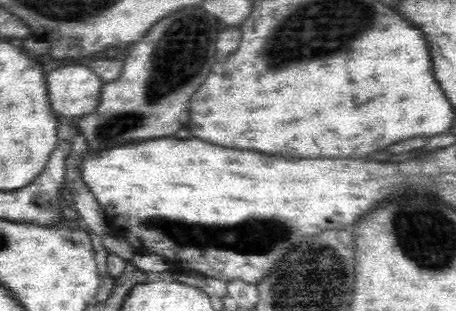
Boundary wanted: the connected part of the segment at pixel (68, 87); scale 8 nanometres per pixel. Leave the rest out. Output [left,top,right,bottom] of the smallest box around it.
[44,66,104,118]

